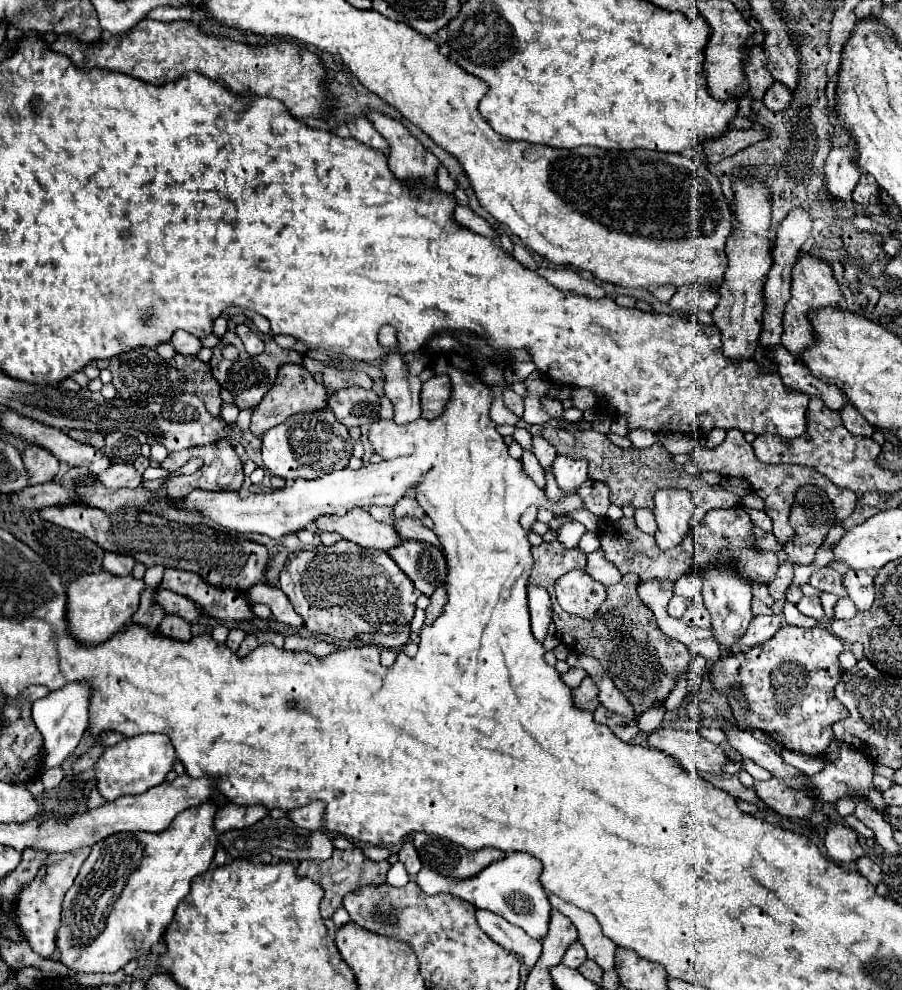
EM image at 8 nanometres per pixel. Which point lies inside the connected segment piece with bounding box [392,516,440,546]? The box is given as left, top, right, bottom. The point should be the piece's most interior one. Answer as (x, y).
(406, 527)

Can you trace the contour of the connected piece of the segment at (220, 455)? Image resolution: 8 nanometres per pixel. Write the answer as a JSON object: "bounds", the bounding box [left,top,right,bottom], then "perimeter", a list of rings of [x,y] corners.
{"bounds":[162,440,244,498],"perimeter":[[[218,440],[216,444],[208,444],[208,446],[202,446],[202,448],[188,448],[188,450],[182,450],[182,452],[170,452],[168,458],[162,462],[162,468],[168,468],[168,470],[178,470],[180,466],[184,466],[190,458],[202,458],[204,460],[204,466],[190,478],[184,478],[184,484],[180,484],[180,490],[168,490],[170,496],[178,498],[178,496],[184,496],[190,488],[202,488],[202,490],[220,490],[220,488],[230,488],[230,490],[240,490],[242,482],[244,482],[244,472],[242,472],[242,460],[240,456],[236,454],[234,446],[228,442],[228,440]]]}

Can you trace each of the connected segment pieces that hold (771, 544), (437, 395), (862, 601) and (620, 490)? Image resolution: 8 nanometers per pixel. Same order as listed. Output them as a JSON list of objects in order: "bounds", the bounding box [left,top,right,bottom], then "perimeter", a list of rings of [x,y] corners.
[{"bounds":[756,530,782,552],"perimeter":[[[756,530],[756,544],[764,550],[772,550],[772,552],[778,552],[782,550],[782,544],[778,544],[776,536],[772,532],[766,532],[766,530]]]},{"bounds":[420,376,450,418],"perimeter":[[[432,376],[422,384],[420,402],[422,402],[422,418],[436,418],[442,414],[450,398],[450,378],[448,376]]]},{"bounds":[842,570,874,610],"perimeter":[[[848,570],[842,578],[850,600],[856,604],[858,610],[868,610],[874,602],[874,584],[872,576],[862,570]]]},{"bounds":[544,430,740,524],"perimeter":[[[544,430],[544,438],[556,448],[558,454],[578,458],[578,460],[588,460],[588,474],[594,480],[602,480],[610,488],[610,502],[616,506],[634,506],[634,508],[654,508],[654,492],[658,488],[686,488],[692,492],[692,500],[696,504],[692,524],[698,524],[698,520],[704,518],[704,514],[712,508],[734,508],[740,498],[724,490],[720,484],[706,484],[700,478],[690,476],[682,464],[674,462],[674,456],[660,444],[652,444],[650,448],[618,448],[614,446],[606,434],[600,434],[596,430]]]}]

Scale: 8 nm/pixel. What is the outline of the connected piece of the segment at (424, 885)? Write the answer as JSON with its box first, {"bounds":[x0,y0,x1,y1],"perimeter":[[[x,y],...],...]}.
{"bounds":[416,852,552,940],"perimeter":[[[514,852],[514,854],[504,856],[502,860],[488,864],[482,872],[478,872],[476,876],[466,878],[466,880],[462,880],[462,878],[454,880],[452,876],[444,876],[430,868],[422,868],[416,876],[416,882],[430,896],[450,894],[450,896],[462,898],[480,910],[490,910],[494,914],[500,914],[510,924],[520,926],[528,936],[540,940],[548,932],[548,920],[550,920],[550,908],[552,908],[542,884],[538,884],[540,870],[542,868],[540,868],[538,860],[534,860],[534,856],[524,854],[524,852]]]}

